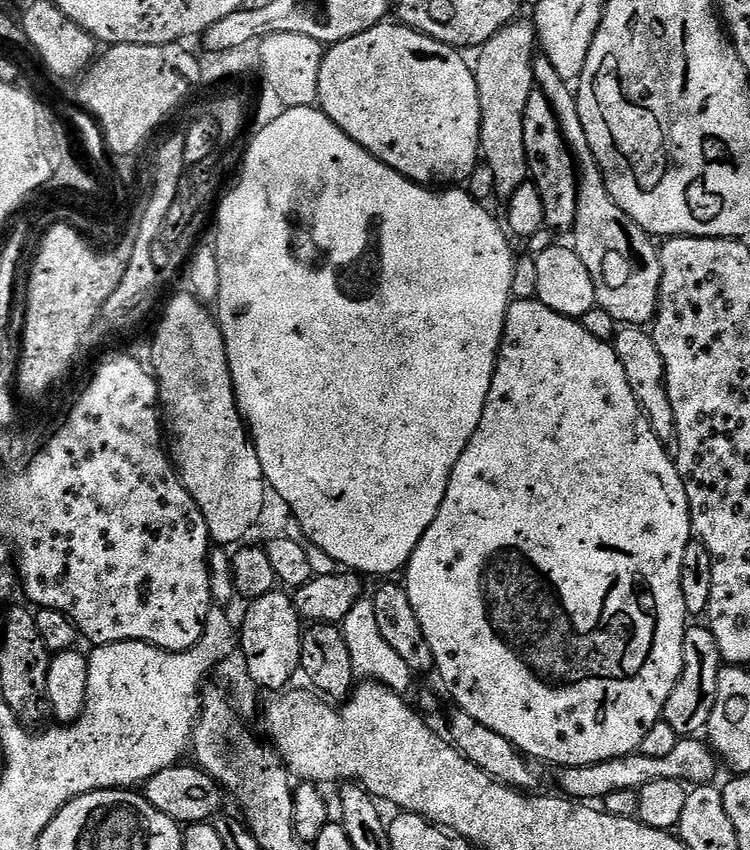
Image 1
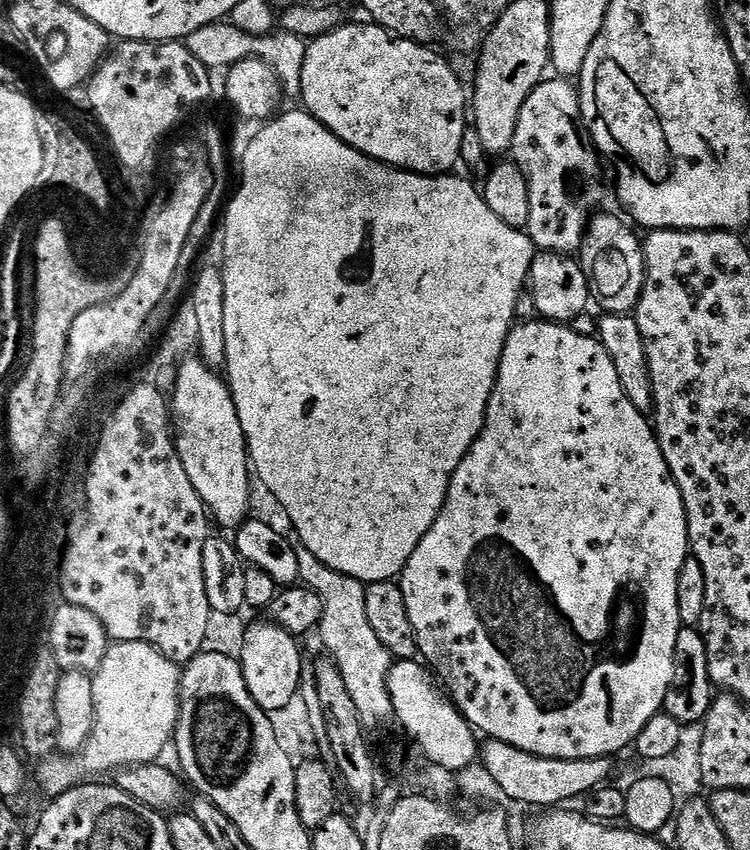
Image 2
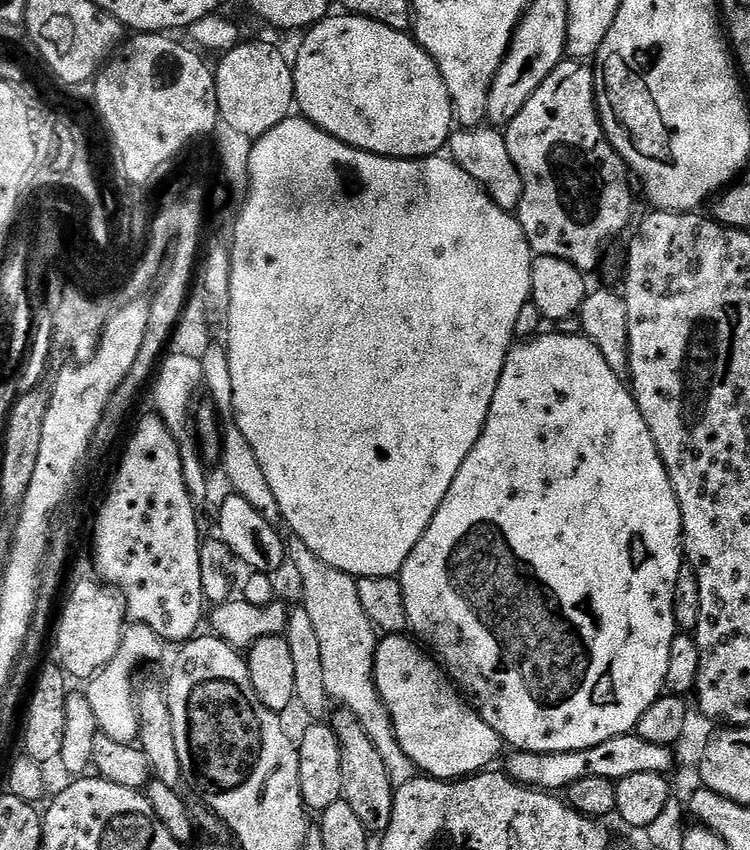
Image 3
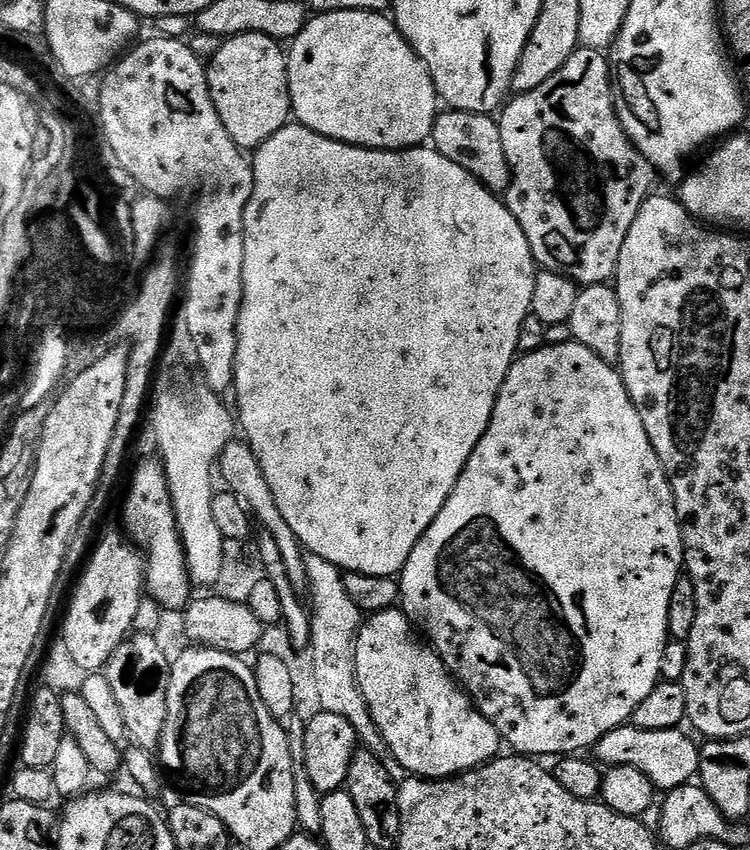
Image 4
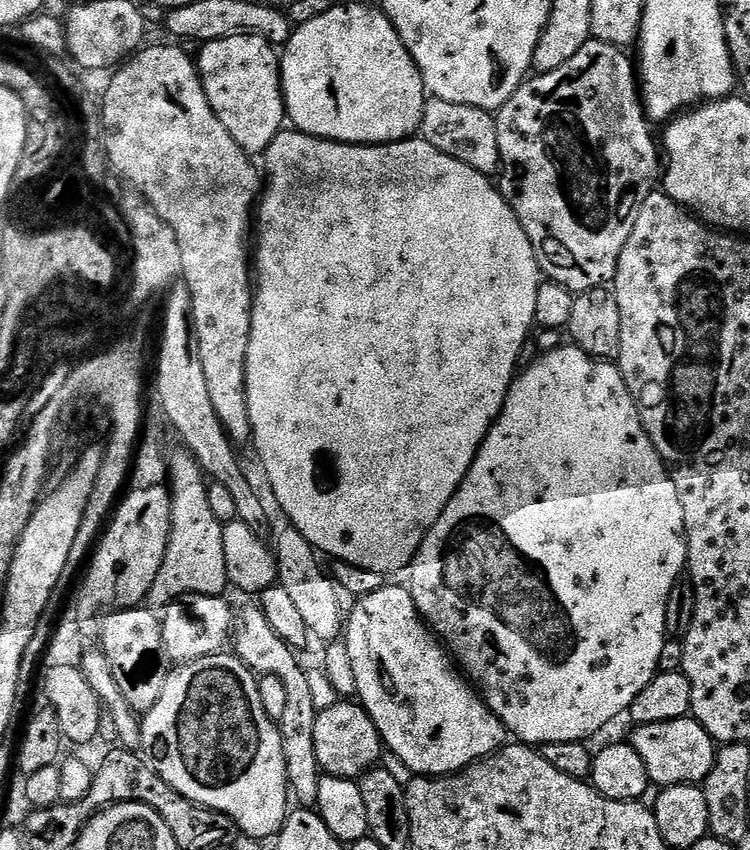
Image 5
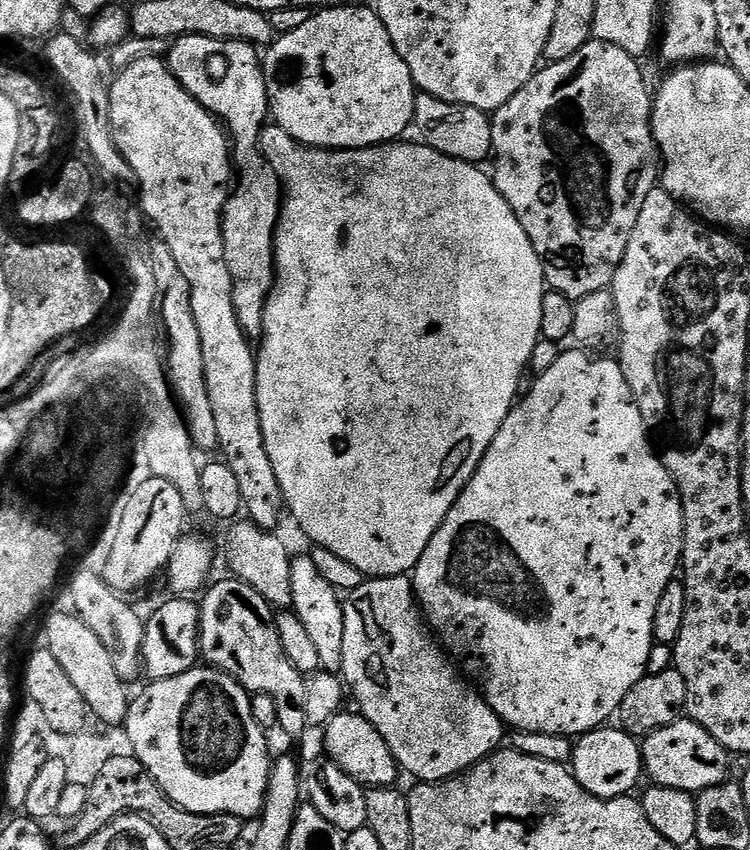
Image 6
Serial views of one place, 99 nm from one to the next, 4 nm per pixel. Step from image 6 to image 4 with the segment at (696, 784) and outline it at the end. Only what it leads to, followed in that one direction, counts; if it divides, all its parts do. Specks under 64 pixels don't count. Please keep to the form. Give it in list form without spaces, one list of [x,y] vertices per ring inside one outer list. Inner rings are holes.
[[[629,722],[601,738],[594,756],[604,766],[634,766],[634,770],[642,770],[658,790],[671,790],[695,781],[700,771],[700,748],[680,728],[642,730]]]

